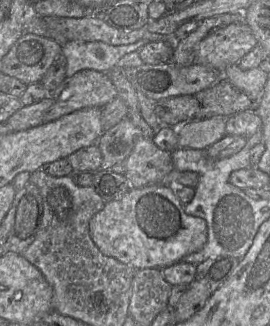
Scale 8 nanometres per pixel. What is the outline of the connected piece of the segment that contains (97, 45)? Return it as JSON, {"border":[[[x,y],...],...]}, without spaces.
{"border":[[[142,39],[132,44],[114,46],[104,42],[67,41],[62,46],[62,54],[67,60],[66,77],[86,69],[108,73],[124,55],[139,51],[148,42]]]}

